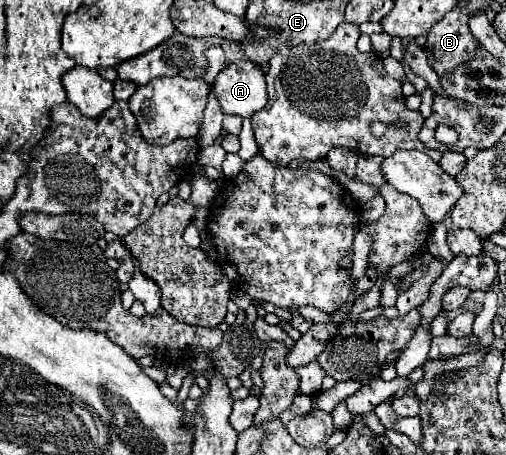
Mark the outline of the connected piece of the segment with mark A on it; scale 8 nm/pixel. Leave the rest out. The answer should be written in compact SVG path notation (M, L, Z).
M235 61L227 65L213 81L213 93L219 107L227 115L251 117L267 105L265 75L251 61Z

